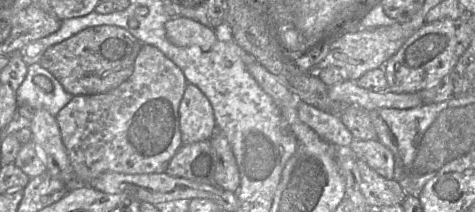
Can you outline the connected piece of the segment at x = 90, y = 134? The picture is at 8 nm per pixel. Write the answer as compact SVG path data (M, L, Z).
M143 44L131 76L118 87L100 94L74 95L55 119L78 183L89 185L91 180L108 171L123 174L165 172L182 145L179 106L187 83L180 68L159 49Z

